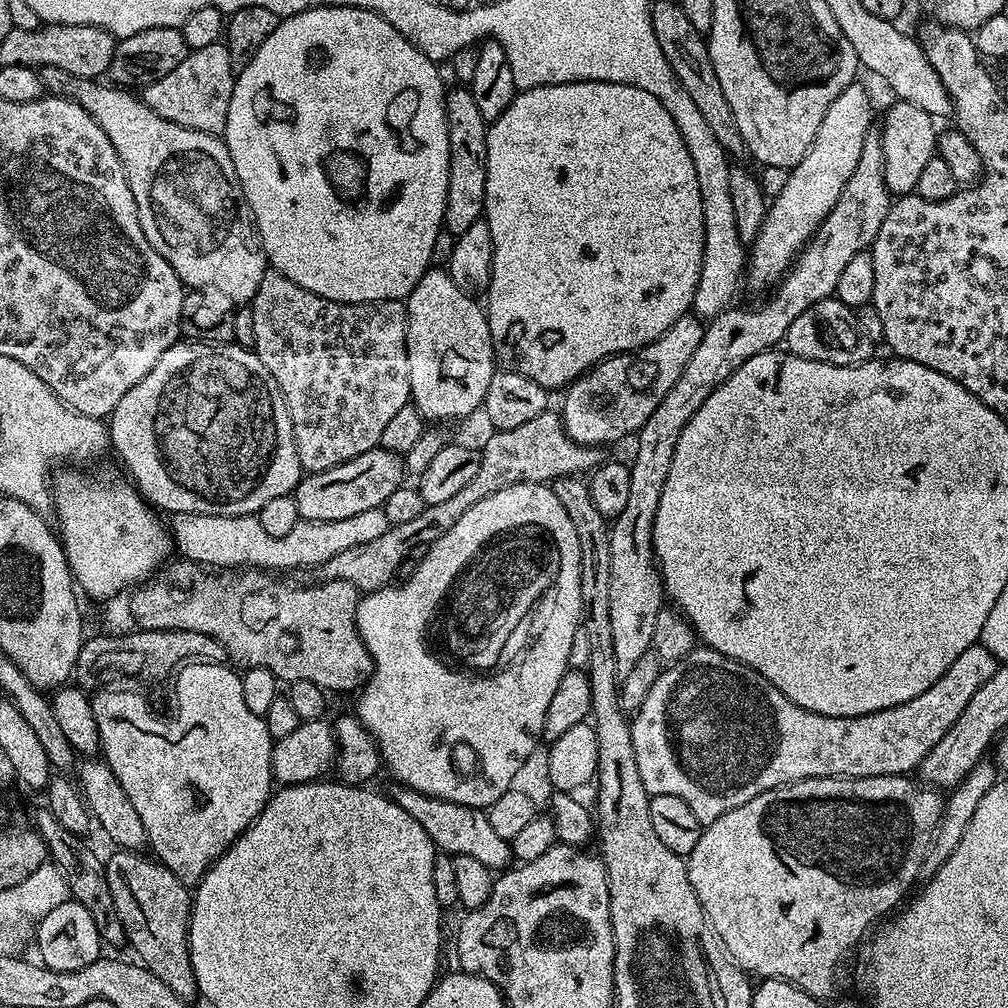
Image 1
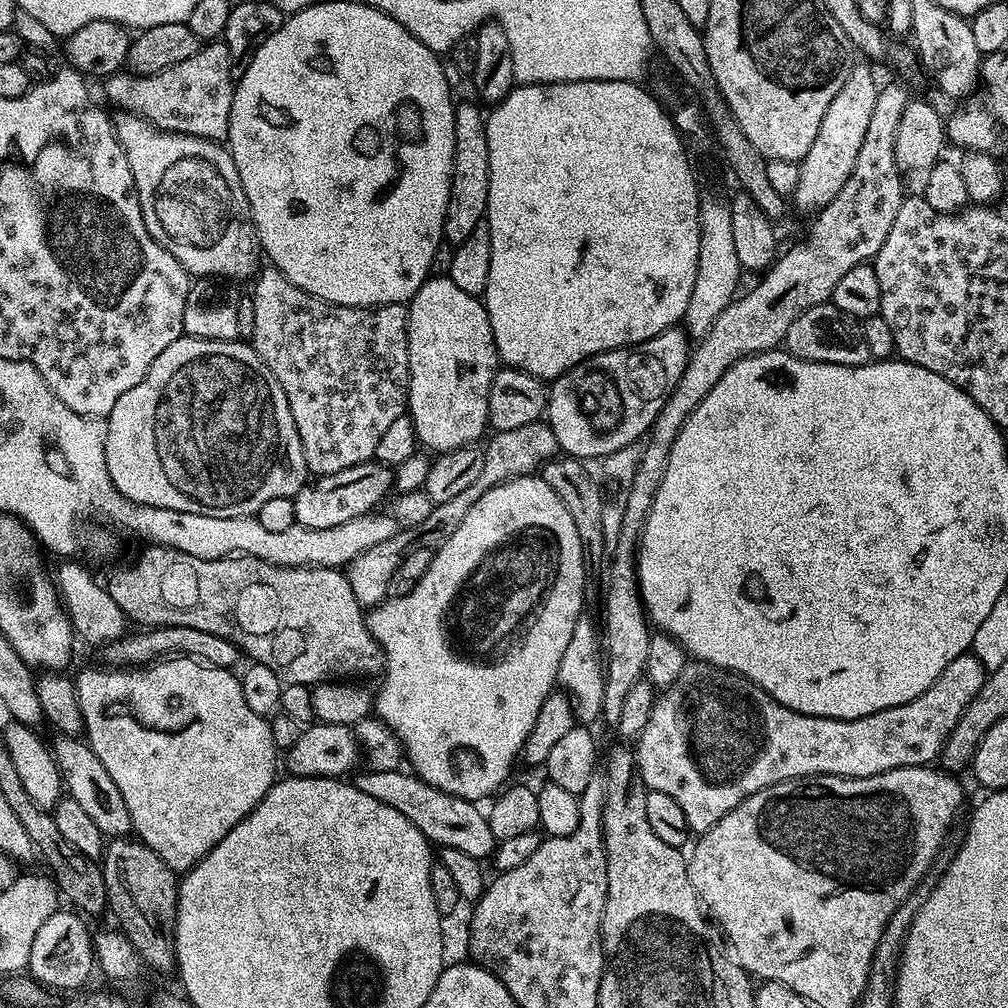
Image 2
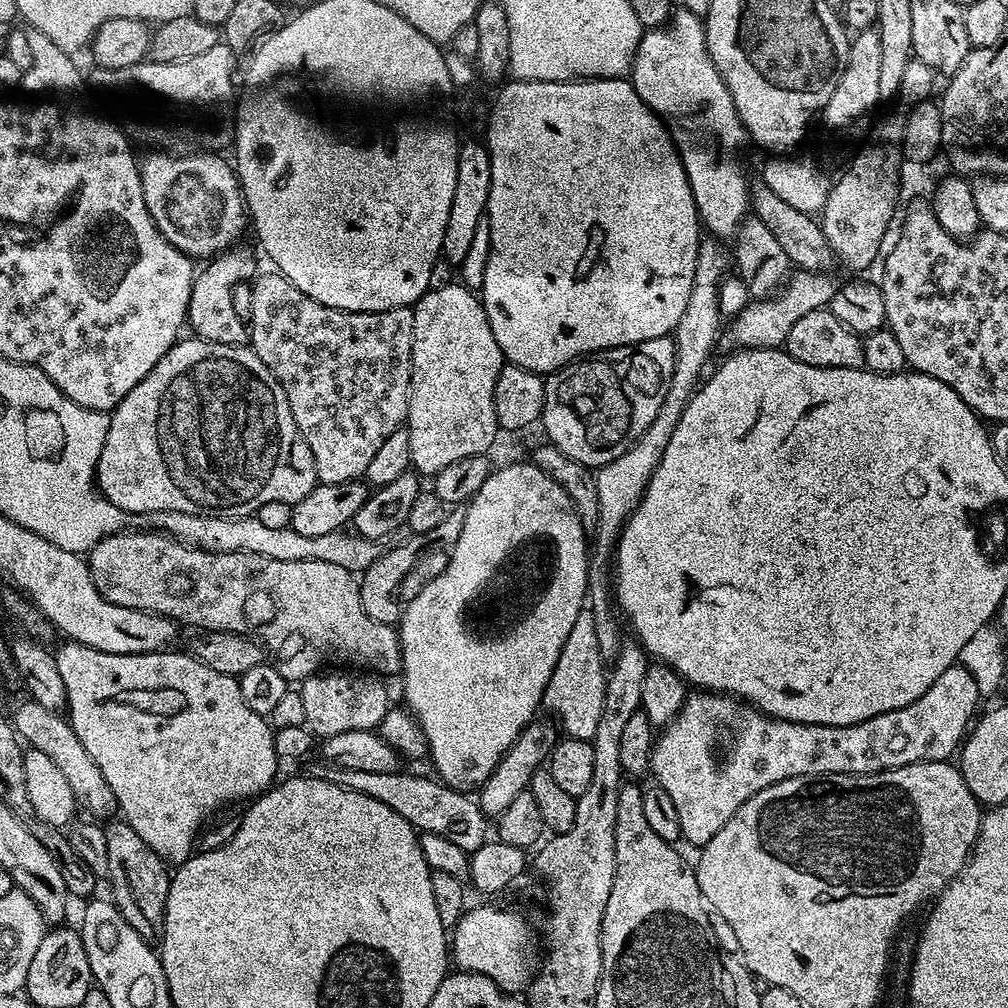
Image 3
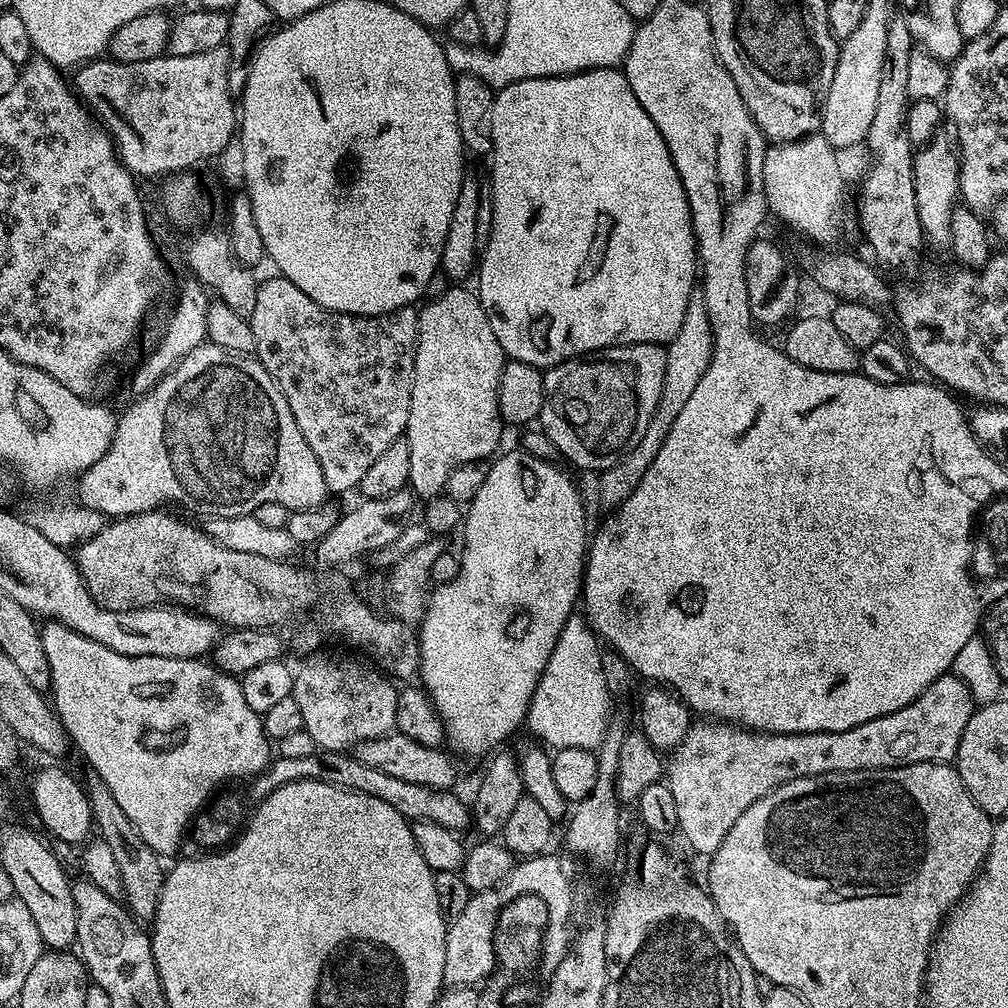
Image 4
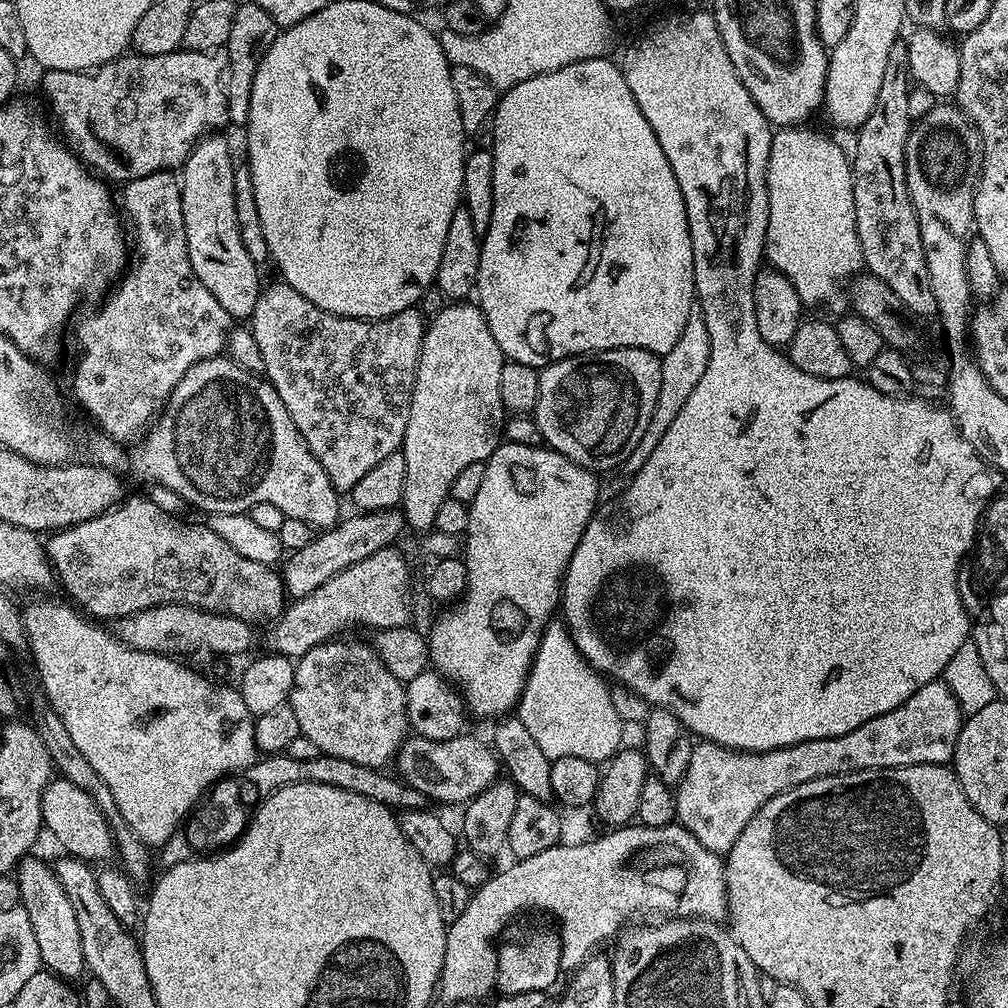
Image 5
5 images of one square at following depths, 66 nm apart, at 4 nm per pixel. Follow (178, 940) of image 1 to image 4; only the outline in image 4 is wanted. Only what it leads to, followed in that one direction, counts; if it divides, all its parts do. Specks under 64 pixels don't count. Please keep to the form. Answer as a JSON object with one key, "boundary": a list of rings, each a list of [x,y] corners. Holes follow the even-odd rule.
{"boundary":[[[91,768],[85,769],[82,783],[90,802],[93,823],[98,829],[99,837],[110,846],[113,857],[118,862],[118,870],[121,871],[123,882],[123,899],[129,911],[137,919],[149,921],[156,915],[158,898],[164,885],[166,870],[164,865],[162,866],[163,861],[150,846],[146,845],[146,842],[142,841],[141,835],[134,829],[134,824],[127,818],[122,806],[115,801],[114,794],[106,786],[106,782],[102,782],[102,776],[97,771]]]}

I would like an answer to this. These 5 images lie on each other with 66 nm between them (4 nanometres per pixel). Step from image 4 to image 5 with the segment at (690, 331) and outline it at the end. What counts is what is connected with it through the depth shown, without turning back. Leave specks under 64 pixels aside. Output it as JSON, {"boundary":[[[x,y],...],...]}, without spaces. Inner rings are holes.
{"boundary":[[[693,306],[690,310],[690,318],[686,318],[686,327],[682,330],[678,343],[674,345],[674,350],[670,350],[661,359],[662,382],[658,386],[658,402],[654,402],[654,414],[646,426],[646,434],[642,434],[638,446],[634,446],[634,450],[628,455],[626,468],[629,468],[629,473],[636,473],[646,462],[646,458],[650,458],[650,450],[654,450],[662,434],[666,434],[666,426],[674,422],[686,398],[690,398],[694,386],[698,386],[702,373],[706,370],[706,362],[710,362],[710,334],[706,334],[706,322],[702,318],[702,310],[698,306]]]}

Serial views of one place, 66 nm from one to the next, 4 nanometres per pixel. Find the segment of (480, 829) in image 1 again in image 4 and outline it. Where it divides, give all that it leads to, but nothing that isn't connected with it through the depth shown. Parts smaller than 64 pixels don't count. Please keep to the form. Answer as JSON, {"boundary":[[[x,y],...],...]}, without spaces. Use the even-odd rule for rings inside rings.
{"boundary":[[[318,750],[306,758],[286,758],[277,755],[263,768],[257,776],[247,781],[248,796],[252,802],[266,799],[274,790],[286,786],[295,780],[309,780],[310,782],[326,782],[330,786],[345,788],[351,792],[370,794],[370,798],[379,798],[389,806],[394,806],[398,814],[405,816],[408,821],[425,820],[436,822],[438,826],[446,826],[451,832],[463,833],[464,827],[472,824],[472,814],[467,803],[464,804],[455,796],[455,791],[430,786],[418,786],[418,782],[402,782],[402,778],[394,778],[390,774],[382,774],[382,770],[374,770],[366,766],[355,755],[348,752],[326,752]]]}

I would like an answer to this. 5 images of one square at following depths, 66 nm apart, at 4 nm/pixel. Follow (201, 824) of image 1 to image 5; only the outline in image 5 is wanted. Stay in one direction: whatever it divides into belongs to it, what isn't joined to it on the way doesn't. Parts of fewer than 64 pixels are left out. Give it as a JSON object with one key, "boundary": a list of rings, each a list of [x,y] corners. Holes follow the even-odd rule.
{"boundary":[[[32,600],[28,605],[26,603],[23,605],[24,629],[28,635],[27,651],[32,652],[32,660],[36,663],[37,670],[40,671],[38,684],[44,688],[49,702],[57,711],[58,716],[62,718],[62,723],[66,726],[66,731],[71,735],[72,741],[78,746],[78,750],[82,750],[83,757],[101,775],[102,782],[106,782],[109,786],[122,818],[125,819],[130,830],[144,845],[164,844],[175,832],[177,835],[181,831],[189,812],[200,803],[202,797],[216,781],[239,772],[241,768],[250,767],[258,759],[254,742],[256,721],[252,711],[246,706],[246,702],[242,702],[242,694],[235,687],[227,688],[224,684],[215,684],[214,681],[207,680],[202,673],[195,672],[194,669],[187,668],[184,664],[179,664],[176,661],[179,659],[173,658],[171,655],[143,652],[137,648],[131,648],[128,644],[123,644],[109,629],[107,632],[104,629],[107,627],[93,622],[87,615],[77,611],[71,603],[68,604],[59,604],[56,600]]]}

